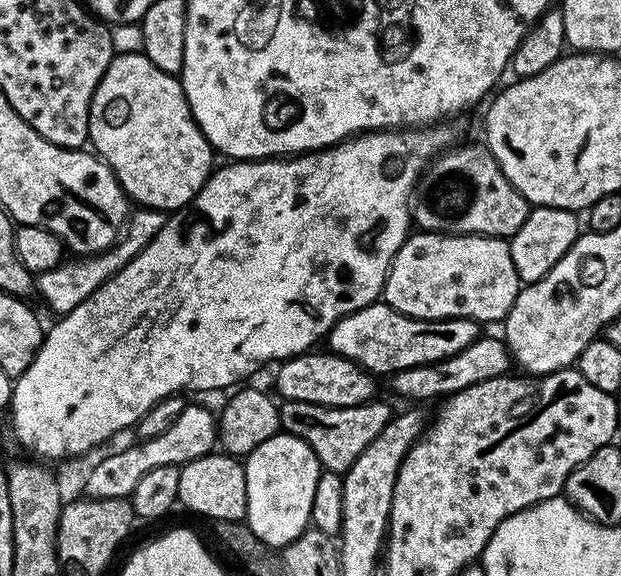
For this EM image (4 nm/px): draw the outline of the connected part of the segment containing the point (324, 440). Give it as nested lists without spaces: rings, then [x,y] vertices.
[[[286,400],[280,405],[281,428],[290,432],[295,438],[307,442],[316,454],[317,461],[323,465],[324,471],[344,474],[350,466],[375,442],[377,435],[387,426],[391,419],[391,411],[385,404],[370,402],[356,404],[353,408],[328,408],[311,402],[295,402]]]

